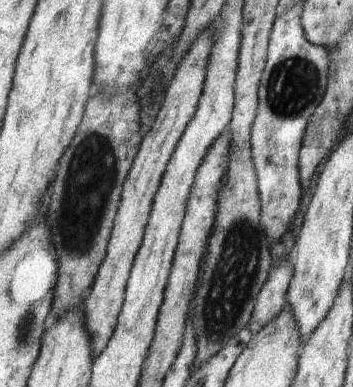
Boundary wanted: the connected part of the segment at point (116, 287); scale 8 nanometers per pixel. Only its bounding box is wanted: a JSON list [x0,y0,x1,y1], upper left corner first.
[85,26,216,358]

